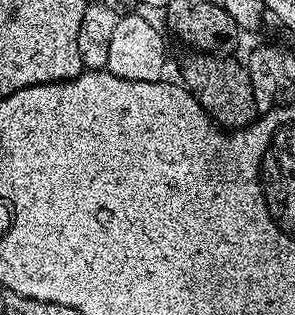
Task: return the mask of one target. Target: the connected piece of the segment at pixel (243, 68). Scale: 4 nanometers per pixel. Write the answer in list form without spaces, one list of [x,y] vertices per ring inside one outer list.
[[[193,52],[185,62],[181,70],[180,81],[189,93],[195,95],[197,102],[205,110],[206,114],[222,128],[240,128],[249,125],[254,118],[258,117],[259,111],[255,104],[255,96],[251,88],[251,76],[248,65],[236,62],[233,56],[218,56],[216,53]]]

